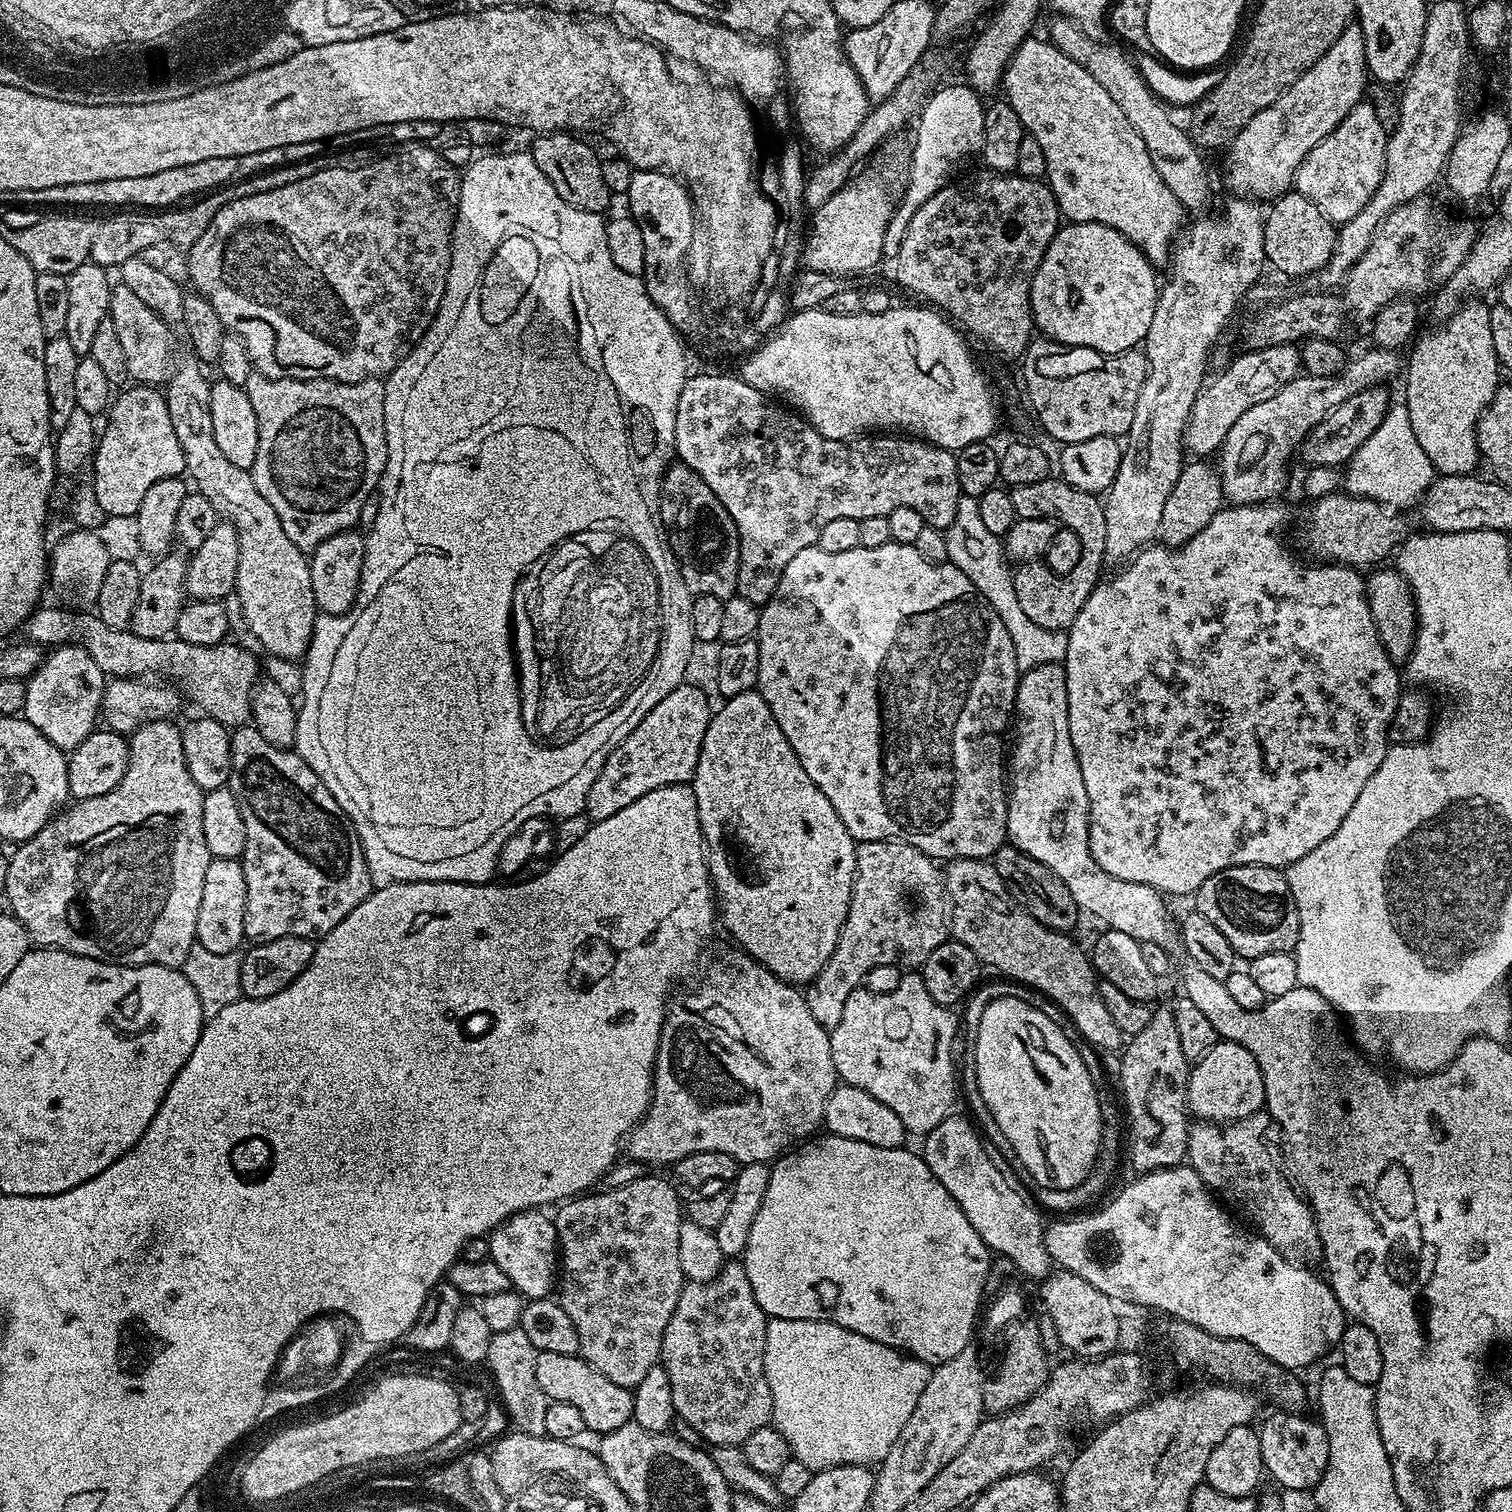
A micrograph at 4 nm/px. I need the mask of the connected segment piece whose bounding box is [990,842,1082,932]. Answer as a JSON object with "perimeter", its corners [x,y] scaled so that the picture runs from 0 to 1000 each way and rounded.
{"perimeter":[[[669,557],[661,561],[655,567],[655,570],[660,575],[660,581],[663,581],[671,597],[673,597],[673,599],[676,599],[676,602],[679,602],[679,604],[687,610],[696,614],[698,616],[706,616],[711,612],[712,608],[715,608],[716,604],[710,597],[710,591],[705,589],[705,583],[702,583],[697,575],[689,573],[689,570],[684,570],[684,567],[676,565],[676,562],[673,562]]]}

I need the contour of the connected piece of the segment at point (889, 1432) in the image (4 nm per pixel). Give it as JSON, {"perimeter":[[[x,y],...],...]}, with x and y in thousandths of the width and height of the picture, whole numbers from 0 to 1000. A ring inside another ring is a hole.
{"perimeter":[[[515,872],[514,873],[509,872],[507,877],[505,908],[511,923],[510,941],[520,951],[526,966],[530,967],[534,971],[538,972],[551,971],[555,968],[581,969],[582,966],[586,964],[586,962],[589,962],[589,956],[591,956],[594,948],[597,948],[597,943],[599,943],[602,935],[604,935],[604,930],[607,930],[607,925],[609,923],[610,919],[612,919],[614,907],[614,903],[610,901],[608,899],[605,899],[603,897],[596,894],[595,892],[589,892],[583,888],[578,888],[575,885],[570,885],[570,882],[565,882],[565,880],[560,880],[557,877],[549,875],[548,873],[521,873],[520,872]]]}

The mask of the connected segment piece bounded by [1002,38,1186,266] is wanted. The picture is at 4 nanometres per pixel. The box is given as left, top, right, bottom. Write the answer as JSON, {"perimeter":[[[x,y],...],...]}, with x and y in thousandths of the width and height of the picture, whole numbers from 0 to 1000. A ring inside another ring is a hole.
{"perimeter":[[[685,25],[677,26],[667,40],[664,46],[663,61],[667,69],[671,70],[671,75],[673,75],[678,88],[687,91],[692,102],[692,121],[697,128],[702,144],[706,147],[720,146],[734,149],[755,165],[763,176],[772,175],[776,159],[784,150],[784,139],[779,131],[776,131],[774,123],[769,120],[766,112],[763,112],[758,94],[755,94],[753,86],[747,83],[737,65],[734,65],[713,41],[702,36],[692,26]]]}

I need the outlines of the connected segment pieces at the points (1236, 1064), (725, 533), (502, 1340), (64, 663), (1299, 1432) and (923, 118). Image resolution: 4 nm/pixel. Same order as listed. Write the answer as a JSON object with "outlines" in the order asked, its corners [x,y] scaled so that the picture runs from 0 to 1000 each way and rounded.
{"outlines":[[[[805,687],[804,691],[798,694],[794,701],[788,704],[786,710],[784,733],[789,739],[798,739],[802,742],[814,742],[823,741],[836,732],[835,708],[832,708],[832,702],[829,697],[824,694],[824,692],[819,692],[819,689]]],[[[449,306],[442,307],[439,312],[437,322],[437,342],[442,353],[442,360],[447,367],[451,382],[456,388],[458,394],[470,393],[476,397],[487,394],[488,374],[489,374],[489,356],[485,343],[480,340],[480,335],[472,329],[472,324]]],[[[343,877],[326,881],[324,885],[324,893],[321,905],[325,907],[325,913],[328,915],[330,928],[336,936],[338,944],[343,947],[359,950],[361,946],[361,933],[364,928],[362,923],[356,917],[355,893],[353,888],[348,885]]],[[[50,426],[35,428],[24,440],[24,444],[17,450],[15,476],[20,477],[28,487],[33,488],[36,493],[44,499],[64,481],[69,454],[69,446],[65,443],[65,438],[60,435],[57,429],[51,429]]],[[[844,933],[842,935],[832,944],[837,974],[839,977],[842,976],[847,981],[847,985],[853,984],[854,987],[870,985],[878,971],[880,964],[880,954],[875,942],[872,938],[864,939],[864,936],[856,934]]],[[[636,54],[636,56],[627,56],[625,58],[621,58],[620,58],[614,63],[604,82],[606,93],[604,92],[602,95],[603,105],[601,107],[598,126],[597,128],[597,136],[593,137],[587,150],[588,154],[592,155],[593,157],[599,155],[599,152],[602,149],[602,144],[604,144],[604,142],[610,136],[610,134],[615,134],[615,131],[618,131],[618,128],[620,128],[620,126],[623,126],[626,122],[633,118],[640,112],[638,110],[643,105],[646,105],[649,99],[649,94],[651,93],[651,72],[652,69],[651,67],[648,67],[650,66],[649,62],[638,54]]]]}

